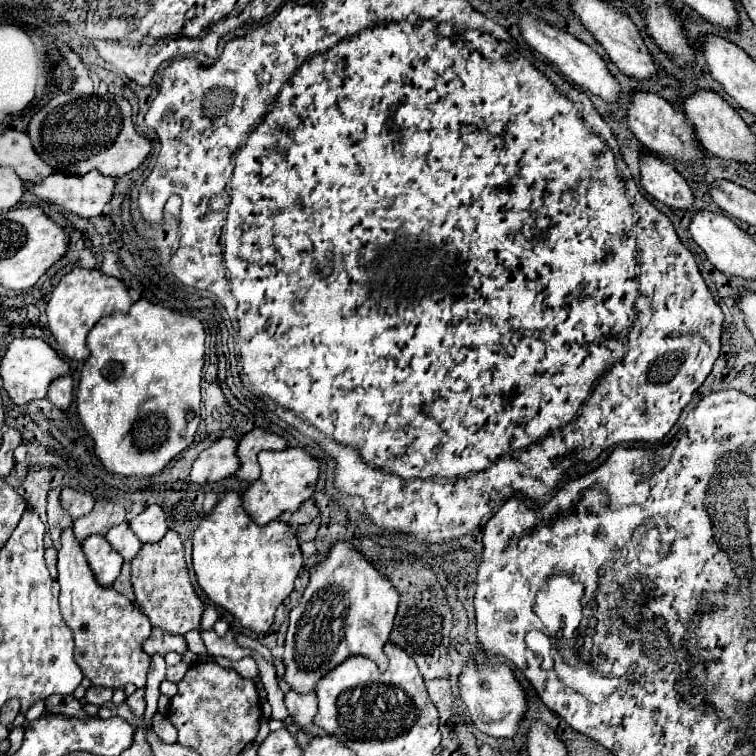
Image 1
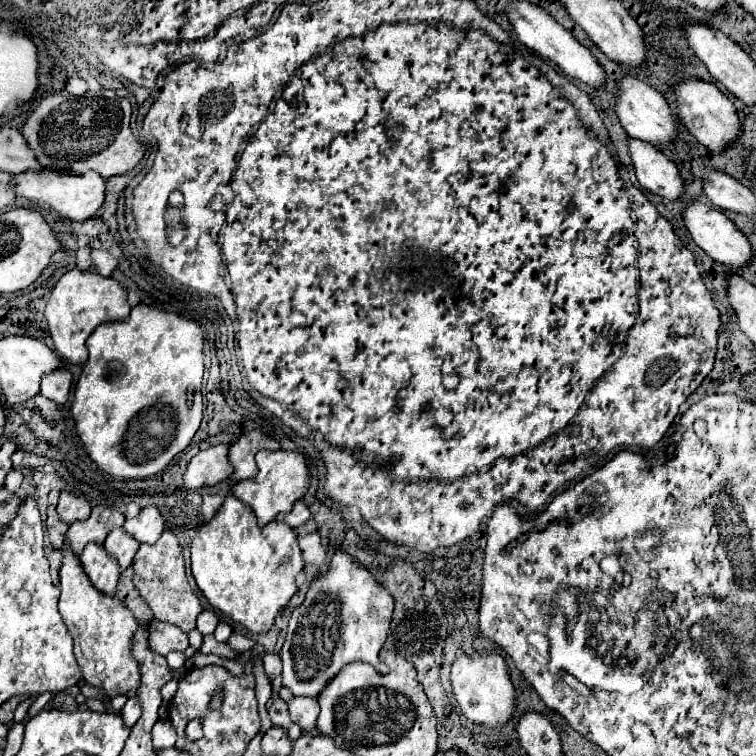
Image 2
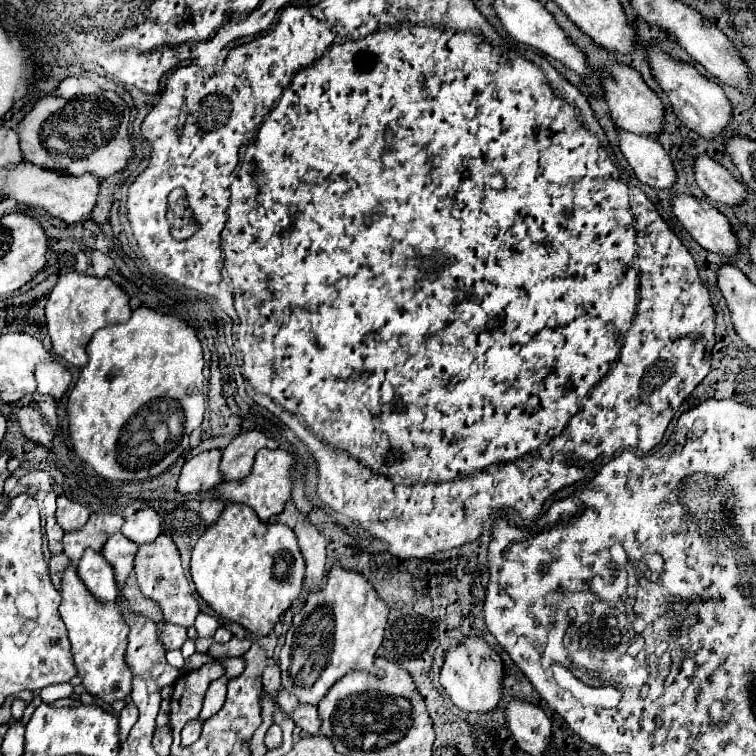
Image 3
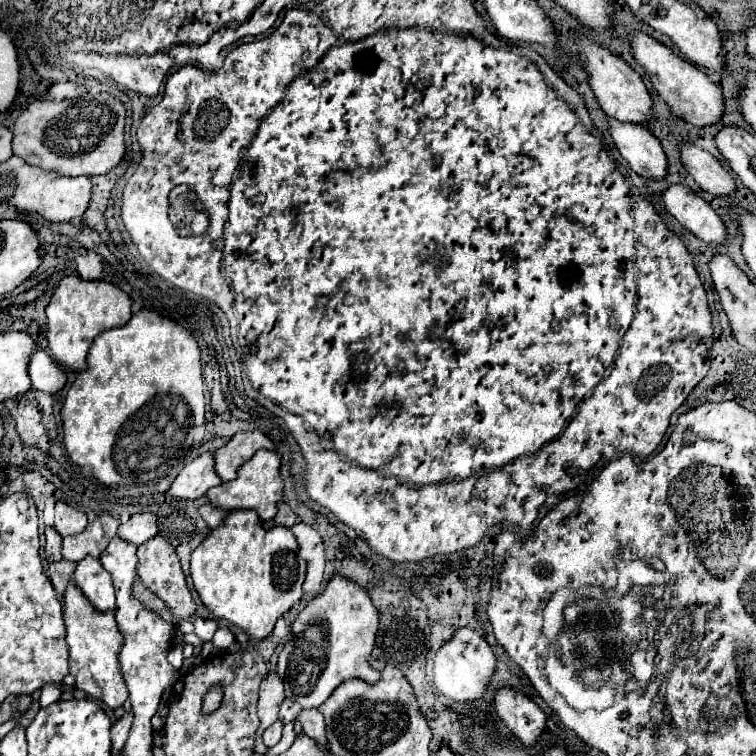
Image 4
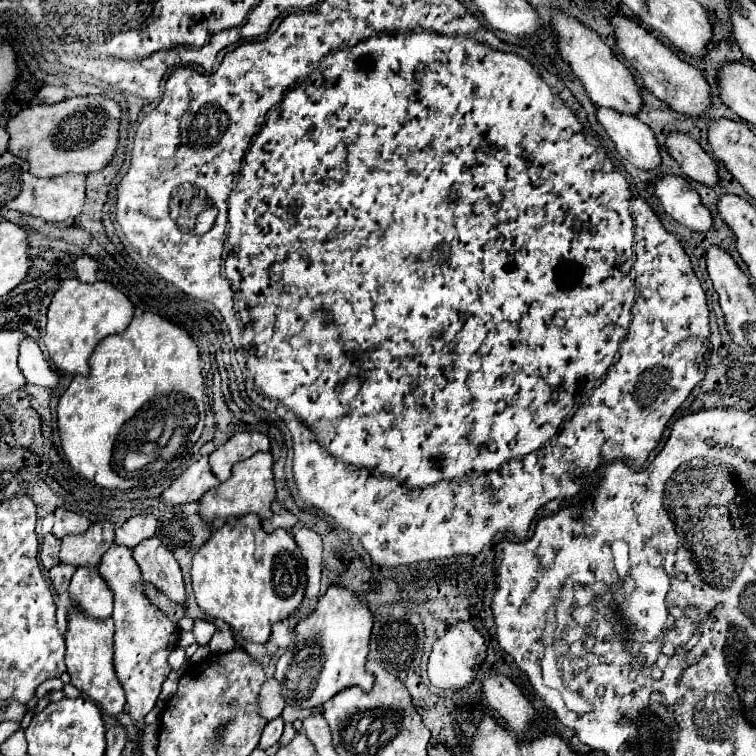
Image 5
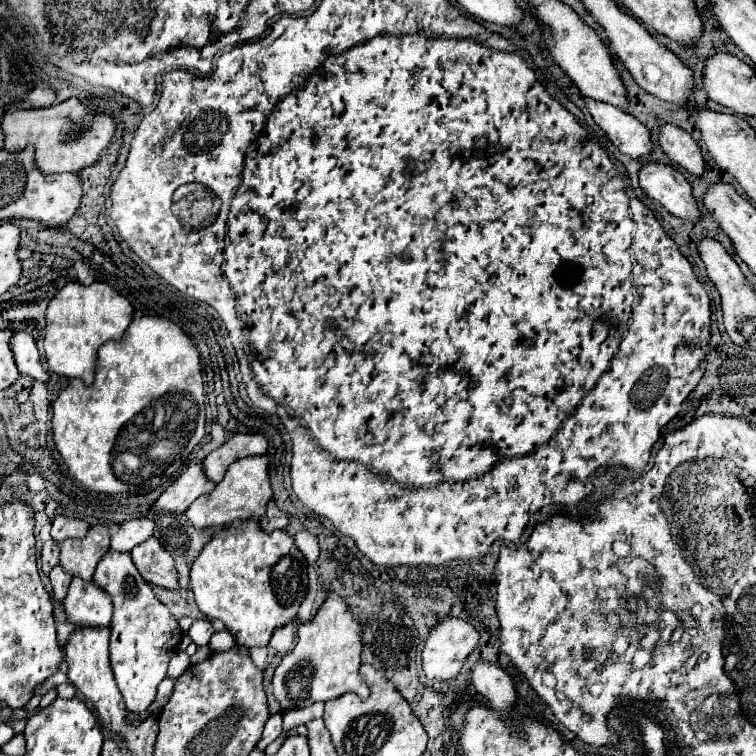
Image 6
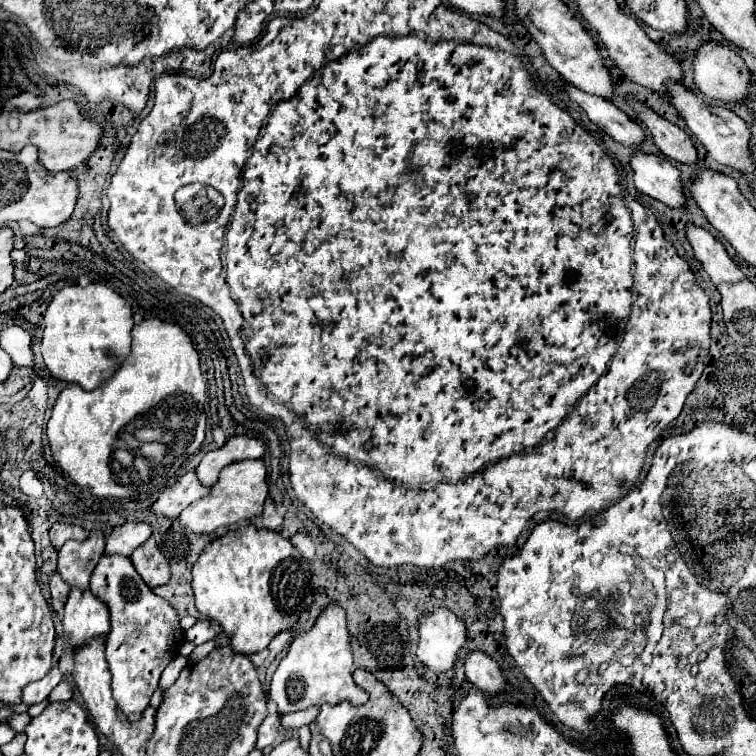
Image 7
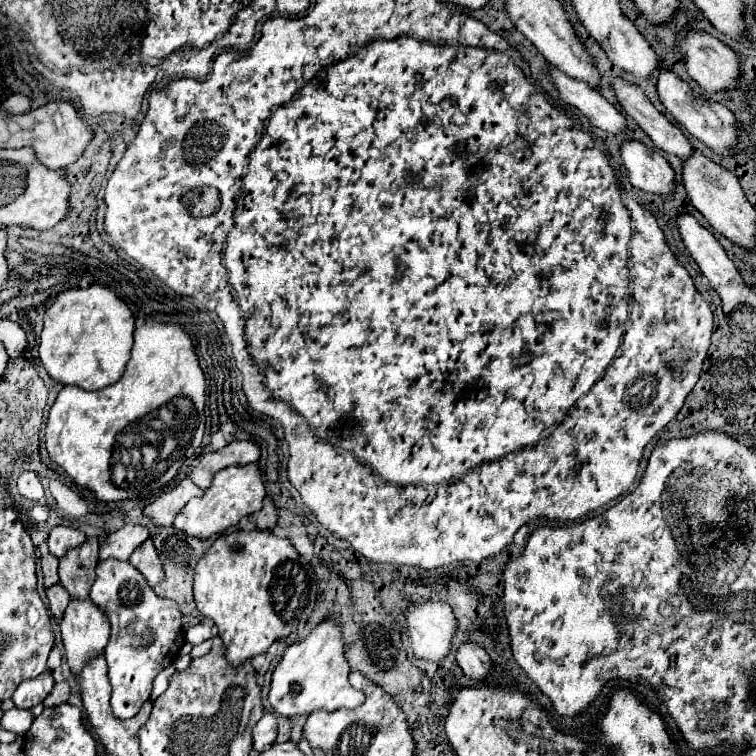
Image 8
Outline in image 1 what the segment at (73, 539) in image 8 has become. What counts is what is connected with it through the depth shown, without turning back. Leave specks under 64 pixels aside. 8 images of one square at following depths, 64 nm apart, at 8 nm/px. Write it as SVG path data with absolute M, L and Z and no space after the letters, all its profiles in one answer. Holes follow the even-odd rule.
M62 488L60 506L62 506L62 510L66 510L72 516L72 520L76 520L80 516L90 514L94 500L90 494L82 494L82 492L76 492L72 488Z

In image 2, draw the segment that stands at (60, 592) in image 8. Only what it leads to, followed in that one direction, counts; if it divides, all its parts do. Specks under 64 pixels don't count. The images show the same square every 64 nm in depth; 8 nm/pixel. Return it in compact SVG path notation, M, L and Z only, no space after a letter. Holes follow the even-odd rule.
M52 550L48 554L48 562L50 562L50 574L52 574L52 582L58 586L58 572L62 566L62 550Z

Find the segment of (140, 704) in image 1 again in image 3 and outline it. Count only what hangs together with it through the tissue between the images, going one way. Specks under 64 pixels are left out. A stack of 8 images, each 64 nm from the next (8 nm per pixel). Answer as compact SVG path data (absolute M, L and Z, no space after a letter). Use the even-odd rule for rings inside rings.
M130 702L124 706L124 710L118 716L118 738L120 738L120 742L124 742L128 738L128 732L136 724L136 720L138 720L138 712L136 712L136 706Z

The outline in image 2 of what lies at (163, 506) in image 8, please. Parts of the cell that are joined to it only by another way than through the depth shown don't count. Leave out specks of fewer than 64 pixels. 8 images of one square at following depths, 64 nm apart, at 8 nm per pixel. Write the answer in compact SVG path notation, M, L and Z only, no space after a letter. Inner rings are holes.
M218 444L198 452L190 462L182 478L184 490L198 490L202 486L214 486L232 474L228 462L228 444Z

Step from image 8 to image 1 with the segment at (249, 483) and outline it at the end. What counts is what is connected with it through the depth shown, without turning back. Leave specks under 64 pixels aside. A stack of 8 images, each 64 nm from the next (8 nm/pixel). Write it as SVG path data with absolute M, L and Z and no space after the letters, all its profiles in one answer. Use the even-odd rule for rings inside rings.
M286 448L282 452L264 450L258 454L258 462L262 474L258 480L250 482L248 488L242 492L242 502L244 502L244 510L252 516L252 520L258 526L264 526L276 520L282 512L296 512L300 502L312 496L318 480L318 462L300 448Z

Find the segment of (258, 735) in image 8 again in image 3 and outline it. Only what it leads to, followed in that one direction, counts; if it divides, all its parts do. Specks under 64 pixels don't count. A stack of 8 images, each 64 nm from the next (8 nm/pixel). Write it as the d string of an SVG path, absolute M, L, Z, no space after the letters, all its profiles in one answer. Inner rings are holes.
M272 724L266 732L266 738L264 738L264 744L266 748L278 748L282 744L282 730L278 724Z

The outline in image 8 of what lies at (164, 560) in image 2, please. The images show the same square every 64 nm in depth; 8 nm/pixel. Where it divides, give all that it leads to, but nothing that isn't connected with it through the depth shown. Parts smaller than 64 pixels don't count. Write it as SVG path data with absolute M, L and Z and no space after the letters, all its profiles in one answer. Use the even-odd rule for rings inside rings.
M150 538L146 542L142 542L132 552L132 556L130 556L128 562L142 572L142 576L148 580L150 586L156 586L160 582L160 576L164 576L162 562L160 562L160 558L156 554L156 548L154 548L154 544L152 544Z

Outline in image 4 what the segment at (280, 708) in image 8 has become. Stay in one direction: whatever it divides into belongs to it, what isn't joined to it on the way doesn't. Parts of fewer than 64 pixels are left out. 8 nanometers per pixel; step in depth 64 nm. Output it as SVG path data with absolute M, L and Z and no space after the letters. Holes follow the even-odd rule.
M334 576L328 582L326 590L322 594L318 594L316 598L312 598L308 602L308 606L298 614L292 628L294 628L292 638L288 640L288 644L284 646L284 650L278 656L278 676L284 682L286 698L298 702L302 708L318 708L324 700L330 698L330 694L342 682L346 682L350 678L360 678L368 684L376 684L376 680L380 678L380 674L376 670L372 670L368 664L370 652L374 648L374 636L378 630L378 612L376 612L374 604L370 602L366 590L360 588L358 584L354 584L342 576Z

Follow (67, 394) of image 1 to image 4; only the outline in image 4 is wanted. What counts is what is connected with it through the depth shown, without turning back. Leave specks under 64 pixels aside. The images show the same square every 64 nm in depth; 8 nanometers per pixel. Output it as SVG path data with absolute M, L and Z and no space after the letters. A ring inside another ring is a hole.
M40 348L30 354L28 376L32 380L32 388L56 394L66 384L66 372Z

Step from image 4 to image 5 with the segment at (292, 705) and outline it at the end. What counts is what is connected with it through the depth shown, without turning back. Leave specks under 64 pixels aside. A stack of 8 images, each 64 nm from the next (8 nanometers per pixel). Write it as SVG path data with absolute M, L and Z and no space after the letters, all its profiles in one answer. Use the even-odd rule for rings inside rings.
M286 706L284 710L282 710L282 718L284 718L284 722L286 724L292 724L292 722L296 722L296 720L304 720L304 718L308 718L308 716L312 716L312 714L322 714L322 706L316 706L316 708L300 708L300 706Z

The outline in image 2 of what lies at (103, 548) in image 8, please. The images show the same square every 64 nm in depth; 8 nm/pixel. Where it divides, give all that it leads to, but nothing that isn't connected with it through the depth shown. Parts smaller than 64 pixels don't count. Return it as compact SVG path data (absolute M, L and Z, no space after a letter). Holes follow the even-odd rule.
M146 506L140 510L140 514L136 518L126 520L124 530L138 542L154 544L160 538L160 534L164 532L164 520L156 506Z

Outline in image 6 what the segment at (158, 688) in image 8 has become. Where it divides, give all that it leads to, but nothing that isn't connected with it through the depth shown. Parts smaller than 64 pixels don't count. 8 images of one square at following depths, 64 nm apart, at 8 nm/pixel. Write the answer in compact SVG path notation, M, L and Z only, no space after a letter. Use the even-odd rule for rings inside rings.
M176 652L168 666L168 678L176 680L188 666L190 666L190 656L186 652Z

